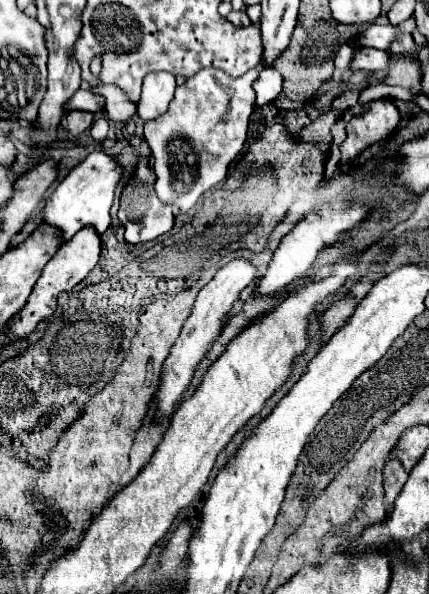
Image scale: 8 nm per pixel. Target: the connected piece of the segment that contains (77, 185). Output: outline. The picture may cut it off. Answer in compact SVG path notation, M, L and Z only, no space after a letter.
M91 152L81 164L77 164L55 188L55 192L47 198L43 208L43 222L59 228L63 242L71 240L81 228L91 226L101 236L111 226L109 208L113 204L115 188L119 178L123 176L123 168L105 152Z

